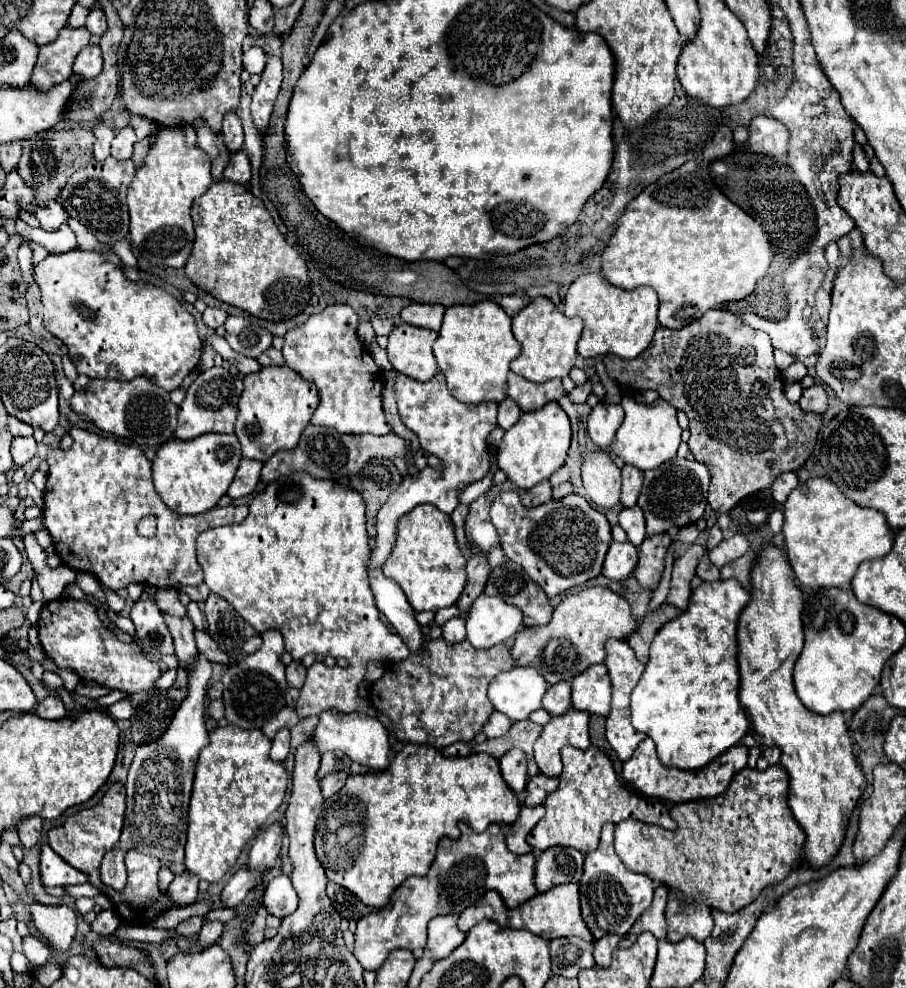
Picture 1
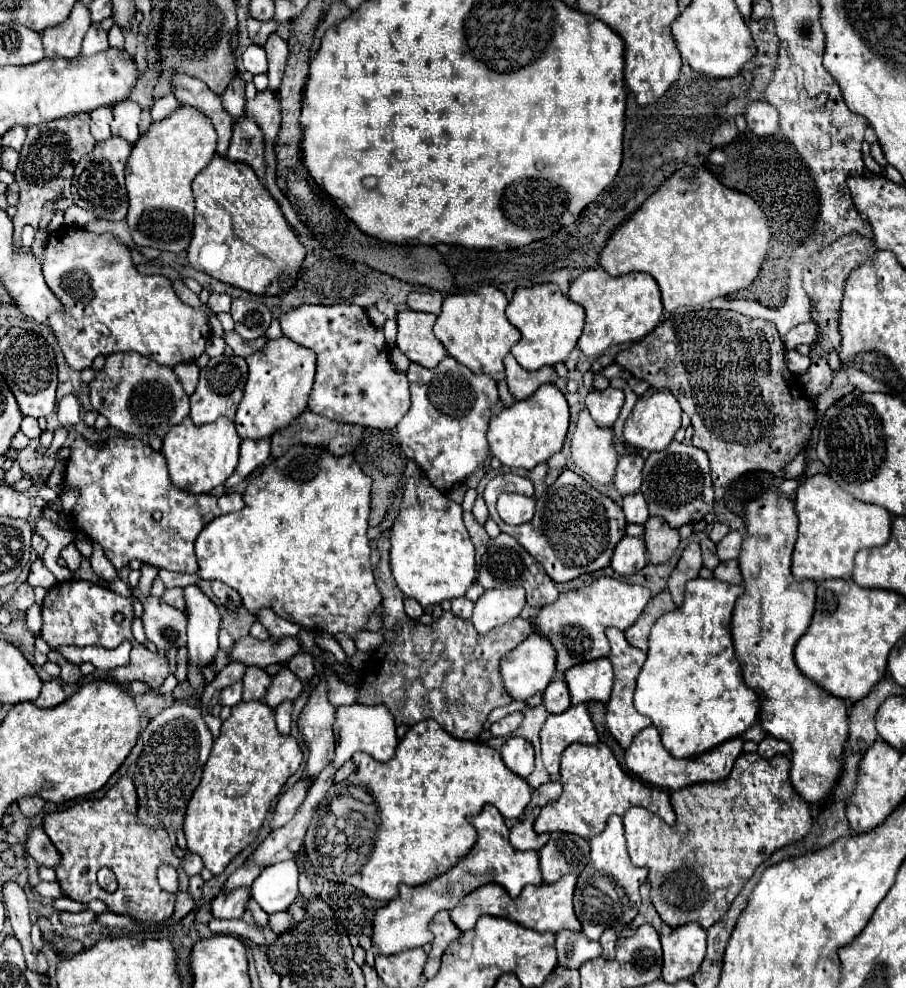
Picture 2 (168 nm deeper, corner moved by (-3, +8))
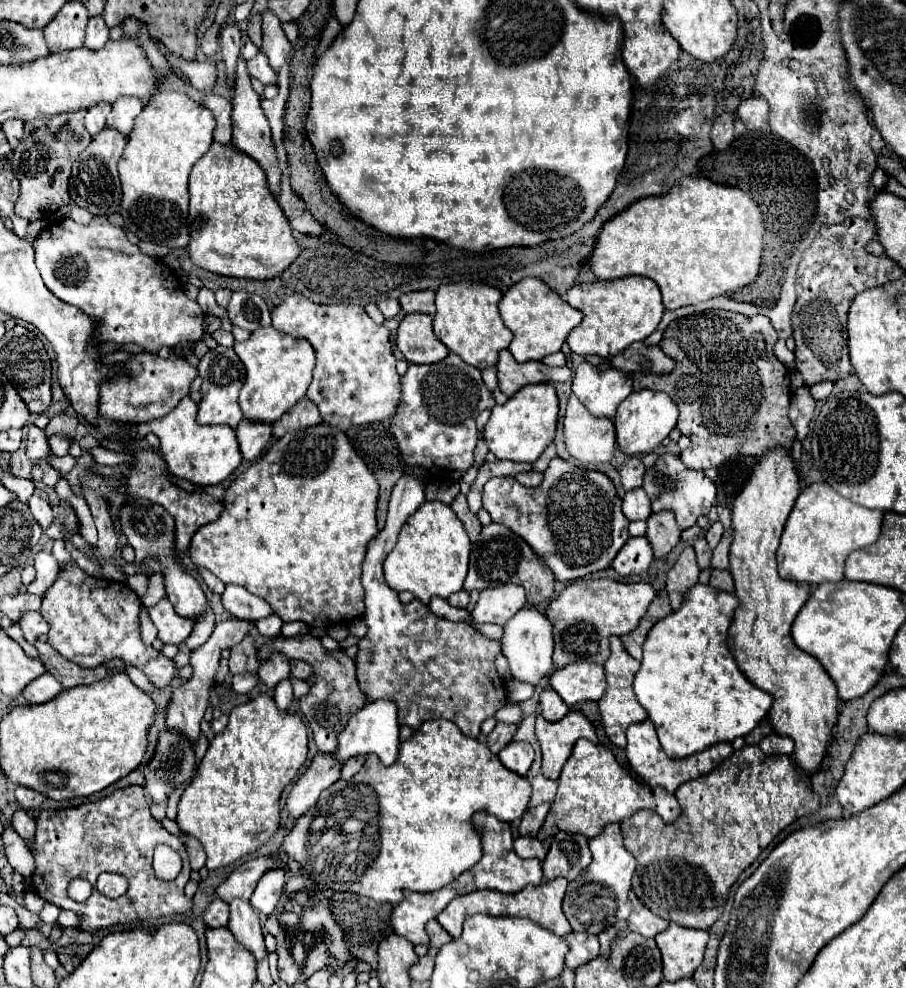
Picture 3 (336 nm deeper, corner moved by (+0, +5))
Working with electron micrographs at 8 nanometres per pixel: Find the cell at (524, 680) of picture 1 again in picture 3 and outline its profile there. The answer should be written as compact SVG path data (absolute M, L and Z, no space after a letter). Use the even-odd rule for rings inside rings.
M536 607L520 609L518 615L506 623L502 637L502 651L510 663L510 673L514 679L530 685L538 685L544 677L548 677L554 671L552 649L554 649L552 625L546 619L546 615L540 613Z

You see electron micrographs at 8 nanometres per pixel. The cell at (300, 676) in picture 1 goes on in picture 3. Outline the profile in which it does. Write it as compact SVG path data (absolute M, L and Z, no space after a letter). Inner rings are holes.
M290 661L290 673L296 679L308 679L312 675L312 667L306 661Z

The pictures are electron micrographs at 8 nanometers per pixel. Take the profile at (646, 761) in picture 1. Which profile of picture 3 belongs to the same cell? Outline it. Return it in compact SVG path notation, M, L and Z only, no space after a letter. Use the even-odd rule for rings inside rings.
M650 719L642 721L640 725L634 723L630 725L630 729L626 731L626 737L628 737L628 745L626 745L626 757L628 757L628 763L632 767L632 771L644 781L648 783L650 787L662 787L666 789L668 793L674 793L682 783L690 781L690 779L696 779L696 777L704 777L708 773L712 773L726 757L730 757L734 753L732 745L730 743L718 743L718 745L712 745L710 749L704 749L702 753L694 753L690 757L684 757L684 759L670 759L660 743L658 743L658 737L656 737L656 731L654 731L654 725Z

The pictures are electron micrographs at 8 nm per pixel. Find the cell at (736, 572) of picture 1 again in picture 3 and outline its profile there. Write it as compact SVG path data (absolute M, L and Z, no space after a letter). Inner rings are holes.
M712 569L710 585L716 587L716 589L720 589L720 591L734 593L734 579L732 579L730 571L724 571L724 569Z

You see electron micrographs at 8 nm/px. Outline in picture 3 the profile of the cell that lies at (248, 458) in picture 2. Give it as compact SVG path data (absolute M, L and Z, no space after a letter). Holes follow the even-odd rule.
M242 421L236 427L236 437L238 437L240 451L242 451L242 459L248 463L254 463L258 457L262 457L266 445L270 443L272 427L266 423Z

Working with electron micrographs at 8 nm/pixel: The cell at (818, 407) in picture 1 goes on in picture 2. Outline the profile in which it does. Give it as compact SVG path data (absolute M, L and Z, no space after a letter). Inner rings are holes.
M847 234L837 238L833 244L825 246L823 250L815 252L803 270L803 288L811 298L811 318L817 324L819 330L819 340L815 346L811 346L811 366L807 368L805 376L801 378L805 394L807 396L819 396L833 378L833 370L827 364L827 354L831 350L837 350L841 344L841 334L839 334L839 314L841 314L841 300L843 300L843 288L849 278L849 274L859 268L865 260L875 256L875 244L869 238L863 238L859 234Z

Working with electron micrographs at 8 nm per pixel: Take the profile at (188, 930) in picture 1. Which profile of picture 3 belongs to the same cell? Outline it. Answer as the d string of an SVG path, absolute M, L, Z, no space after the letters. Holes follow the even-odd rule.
M214 899L204 911L204 923L208 927L226 927L228 925L228 905L220 899Z

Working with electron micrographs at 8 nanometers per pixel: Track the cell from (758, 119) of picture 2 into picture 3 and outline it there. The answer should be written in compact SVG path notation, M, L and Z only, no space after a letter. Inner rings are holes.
M750 97L742 101L738 107L738 117L750 131L762 129L766 125L768 113L770 113L770 107L766 105L766 101L762 101L762 97Z

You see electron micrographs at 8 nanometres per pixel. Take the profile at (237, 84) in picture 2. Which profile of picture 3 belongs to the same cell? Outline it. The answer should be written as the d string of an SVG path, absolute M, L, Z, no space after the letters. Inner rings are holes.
M230 23L222 29L220 45L222 45L222 59L226 63L226 79L228 79L228 85L234 87L236 63L240 59L240 49L242 49L242 33L236 23Z

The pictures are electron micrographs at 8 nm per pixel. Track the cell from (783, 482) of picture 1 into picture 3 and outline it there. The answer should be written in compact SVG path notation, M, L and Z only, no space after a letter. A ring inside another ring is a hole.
M800 387L792 395L792 405L790 405L790 421L796 429L796 441L804 441L808 435L808 425L812 420L816 401L810 395L808 387Z

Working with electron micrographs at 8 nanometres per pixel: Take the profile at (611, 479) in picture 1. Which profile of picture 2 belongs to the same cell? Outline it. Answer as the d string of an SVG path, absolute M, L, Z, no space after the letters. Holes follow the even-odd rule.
M583 408L577 418L571 438L571 458L593 482L613 482L619 460L613 442L613 428L597 426L587 408Z

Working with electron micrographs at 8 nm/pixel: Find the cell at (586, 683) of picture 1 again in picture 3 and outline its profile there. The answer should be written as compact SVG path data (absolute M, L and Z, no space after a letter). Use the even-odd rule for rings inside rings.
M586 661L568 665L550 677L550 687L564 699L568 707L580 701L600 701L606 693L604 667Z

